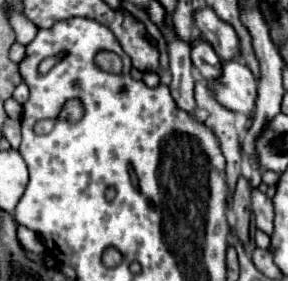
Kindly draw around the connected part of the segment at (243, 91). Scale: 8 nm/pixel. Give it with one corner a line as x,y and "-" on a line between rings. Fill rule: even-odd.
241,60
223,62
223,76
209,84
219,104
231,112
241,112
253,118
253,104
257,102
257,80

